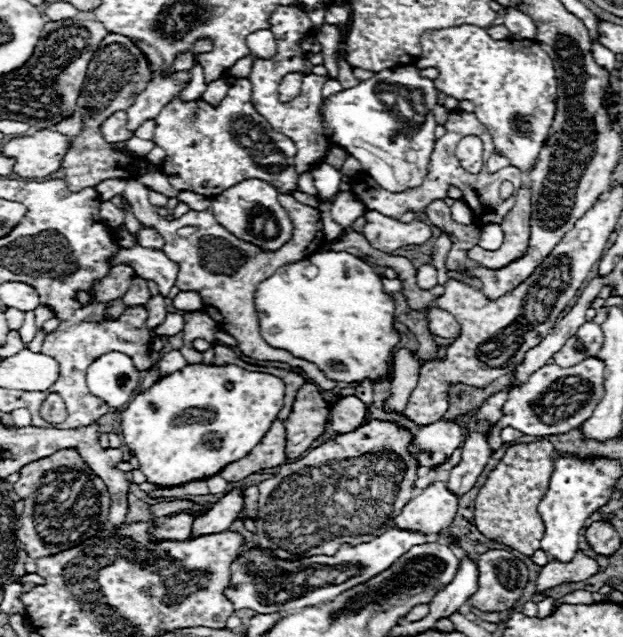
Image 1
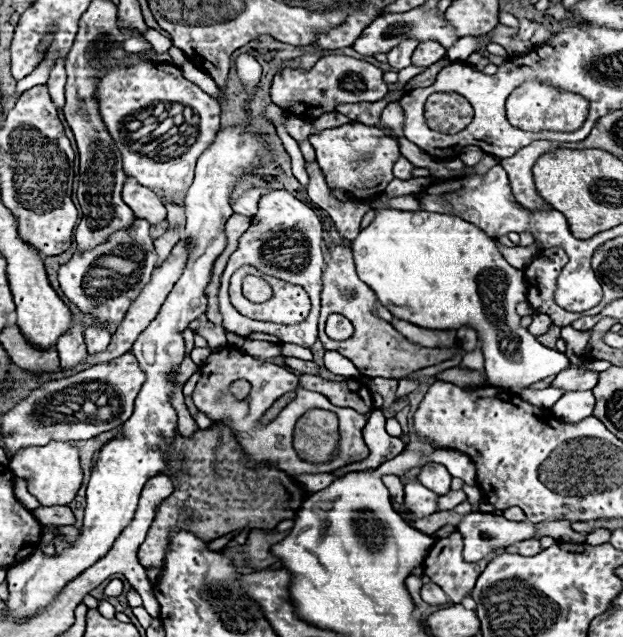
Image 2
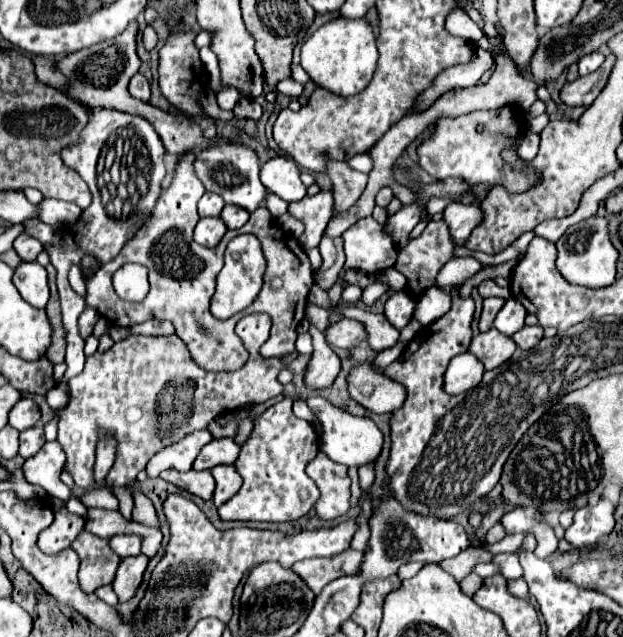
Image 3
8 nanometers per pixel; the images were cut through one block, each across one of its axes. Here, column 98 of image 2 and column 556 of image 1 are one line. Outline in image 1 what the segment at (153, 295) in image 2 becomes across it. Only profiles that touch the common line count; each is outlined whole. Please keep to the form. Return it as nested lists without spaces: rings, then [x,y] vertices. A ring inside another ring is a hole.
[[[584,322],[578,328],[578,332],[574,336],[570,336],[570,340],[566,340],[564,348],[560,352],[556,352],[556,356],[552,356],[552,360],[558,366],[578,364],[580,360],[584,360],[588,356],[596,356],[598,350],[602,348],[602,342],[604,342],[604,336],[602,336],[600,324]]]

